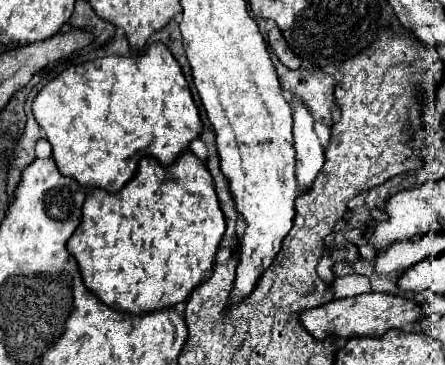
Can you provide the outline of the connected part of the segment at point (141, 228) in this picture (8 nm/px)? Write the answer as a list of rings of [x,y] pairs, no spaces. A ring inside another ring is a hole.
[[[190,151],[180,155],[170,167],[162,167],[156,159],[144,157],[138,173],[118,193],[94,189],[82,207],[82,221],[68,239],[68,251],[78,263],[84,285],[104,305],[132,315],[144,315],[174,307],[190,297],[202,283],[206,271],[214,267],[216,251],[224,235],[226,223],[218,207],[212,175],[206,165]]]

